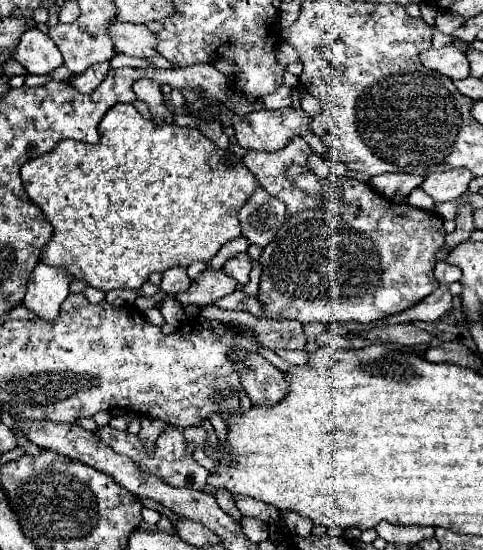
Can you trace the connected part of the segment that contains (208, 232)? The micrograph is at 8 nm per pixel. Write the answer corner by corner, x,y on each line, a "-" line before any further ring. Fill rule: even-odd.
114,105
100,121
98,125
98,133
100,133
100,143
98,145
86,145
86,143
76,143
76,141
60,141
50,153
40,155
28,163
22,165
22,183
24,189
30,197
32,203
36,203
42,213
46,215
46,219
52,223
54,233
50,243
42,249
42,257
40,261
48,263
48,265
56,265
56,267
66,267
72,277
86,281
88,285
100,289
100,291
112,291
112,289
140,289
140,285
144,281
148,281
148,275
158,271
164,273
170,267
188,267
194,261
202,261
202,263
210,263
212,257
218,253
218,249
230,241
240,237
240,223
238,223
238,211
240,207
248,201
248,197
260,189
258,179
248,171
248,167
244,167
242,157
234,155
230,149
220,149
214,145
214,141
210,141
208,137
204,137
198,129
190,129
190,127
178,127
178,125
154,125
152,121
146,121
138,109
134,105

